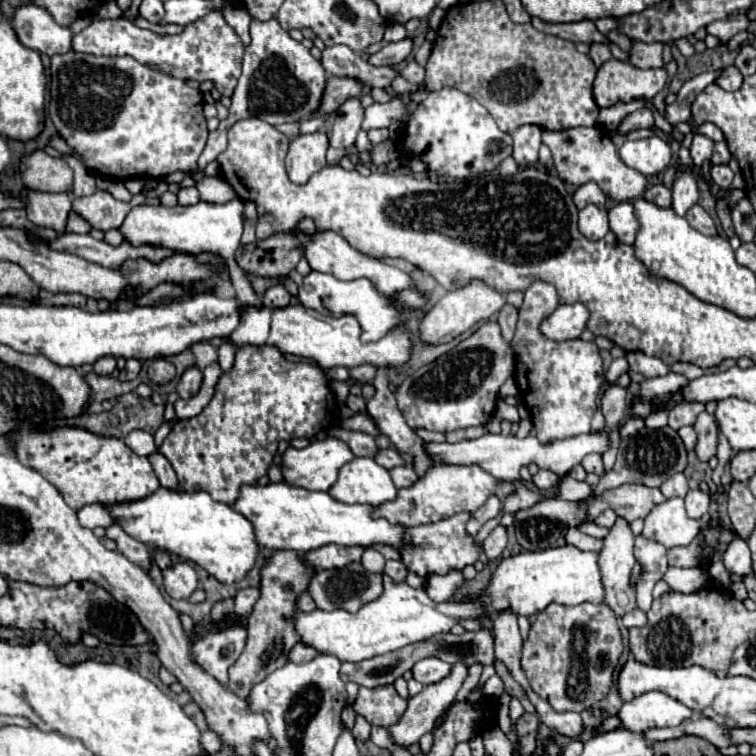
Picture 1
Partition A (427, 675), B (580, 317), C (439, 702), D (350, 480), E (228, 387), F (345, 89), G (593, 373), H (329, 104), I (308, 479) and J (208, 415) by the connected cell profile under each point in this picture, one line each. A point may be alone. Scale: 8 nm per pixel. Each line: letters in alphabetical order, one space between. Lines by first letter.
A
B
C
D
E J
F H
G
I

